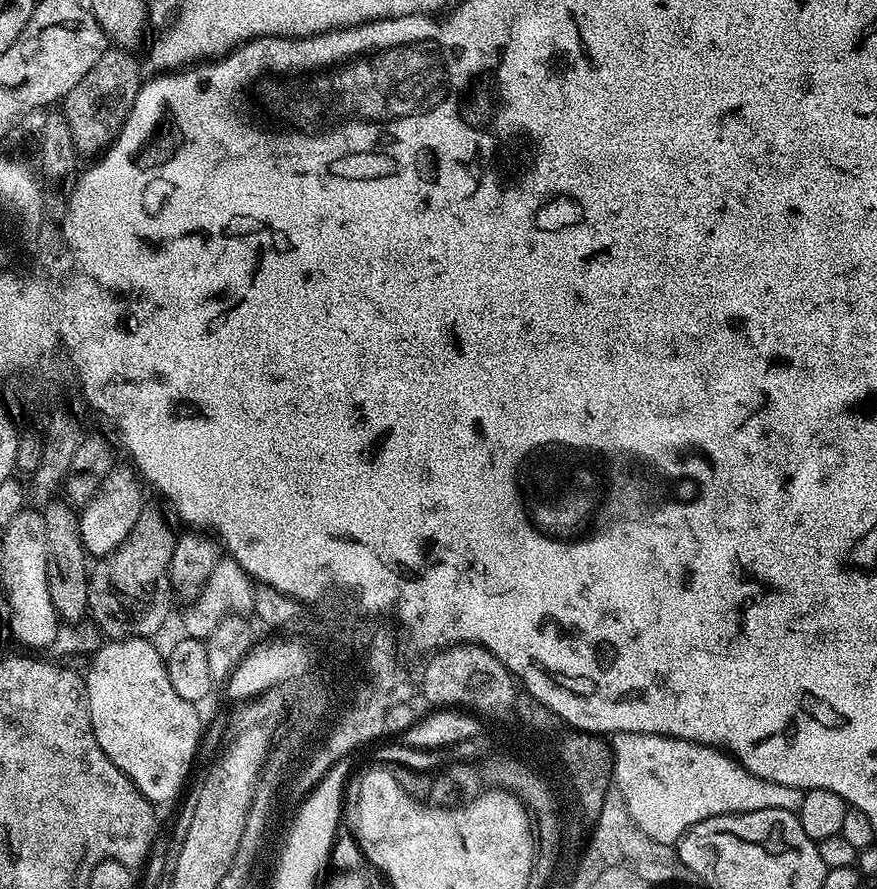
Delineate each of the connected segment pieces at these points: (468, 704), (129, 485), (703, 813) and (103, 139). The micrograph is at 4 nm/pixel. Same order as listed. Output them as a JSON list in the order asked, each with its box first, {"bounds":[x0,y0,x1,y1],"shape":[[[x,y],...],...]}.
[{"bounds":[418,644,517,714],"shape":[[[453,644],[429,656],[432,657],[424,668],[424,681],[418,684],[429,705],[451,706],[456,710],[473,708],[471,711],[476,714],[500,712],[511,706],[517,688],[514,677],[506,665],[498,662],[481,644]]]},{"bounds":[79,463,146,558],"shape":[[[117,463],[108,471],[90,502],[79,509],[81,542],[89,557],[99,558],[110,554],[122,544],[126,534],[130,534],[138,514],[146,506],[140,484],[142,485],[141,477],[131,463]]]},{"bounds":[610,732,804,845],"shape":[[[613,732],[610,745],[614,787],[622,794],[630,818],[654,842],[675,845],[688,829],[711,816],[735,816],[738,812],[754,810],[790,810],[799,813],[802,806],[804,792],[801,789],[758,778],[729,753],[711,748],[709,744],[679,740],[673,736]]]},{"bounds":[62,50,142,157],"shape":[[[105,50],[98,62],[94,62],[94,70],[64,96],[62,115],[81,157],[103,153],[122,130],[142,83],[140,68],[132,56],[135,55],[126,50]]]}]

